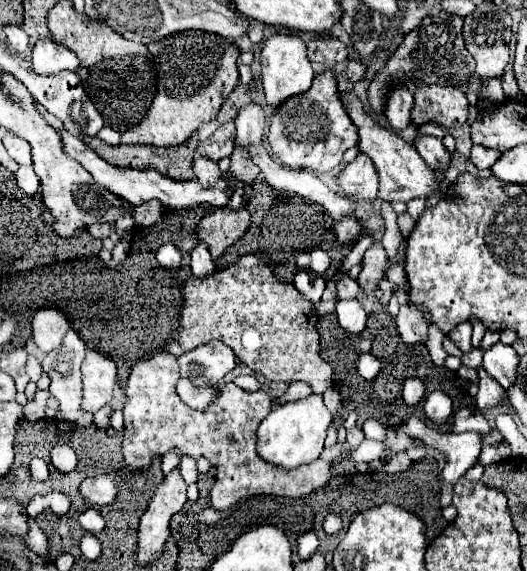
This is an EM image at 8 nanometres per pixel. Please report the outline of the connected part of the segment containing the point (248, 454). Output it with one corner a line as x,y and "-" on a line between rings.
161,352
145,362
137,362
131,370
127,384
127,402
123,408
125,416
125,438
123,456
127,466
145,468
153,456
161,456
167,450
181,450
193,458
205,456
217,466
217,481
213,486
213,508
225,510
241,498
257,494
273,494
285,498
307,496
309,492
323,488
331,478
331,462
315,460
311,464
285,470
275,464
263,462
257,454
257,426
271,410
271,400
263,390
245,392
233,382
225,384
217,400
207,410
193,410
181,402
175,394
175,382
179,378
177,358
169,352

